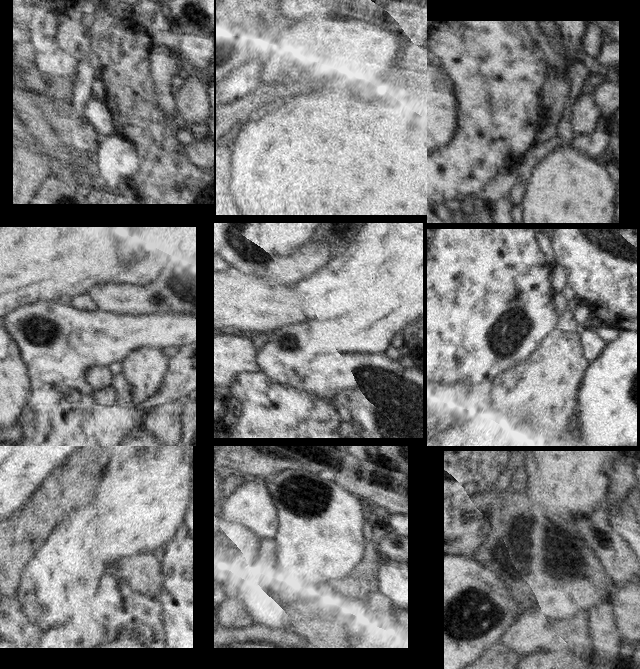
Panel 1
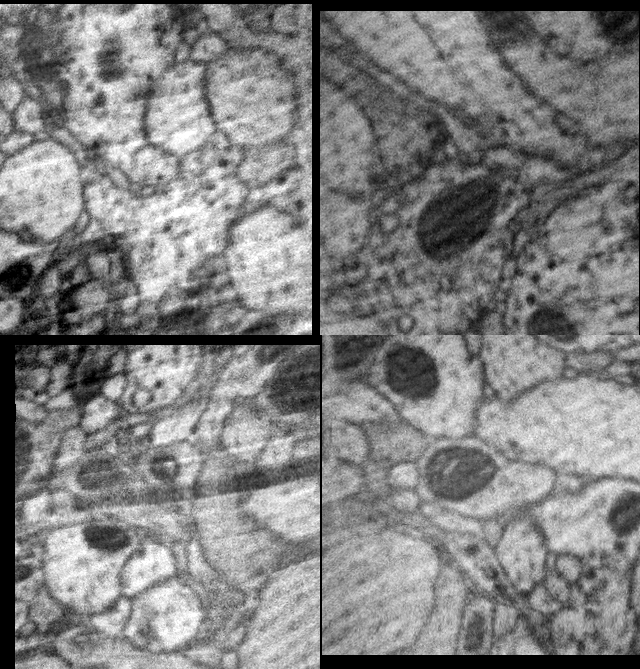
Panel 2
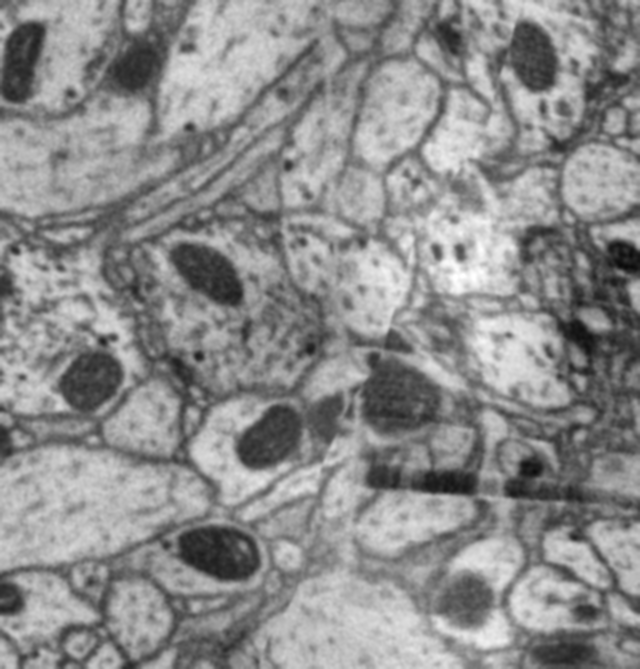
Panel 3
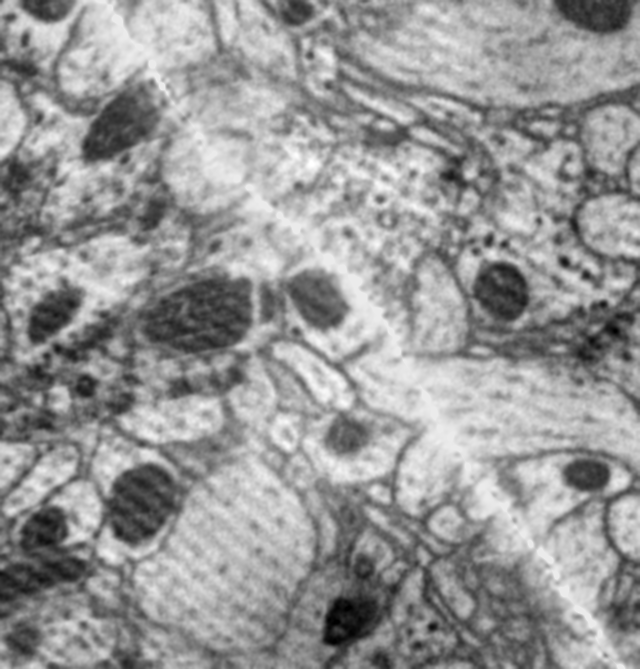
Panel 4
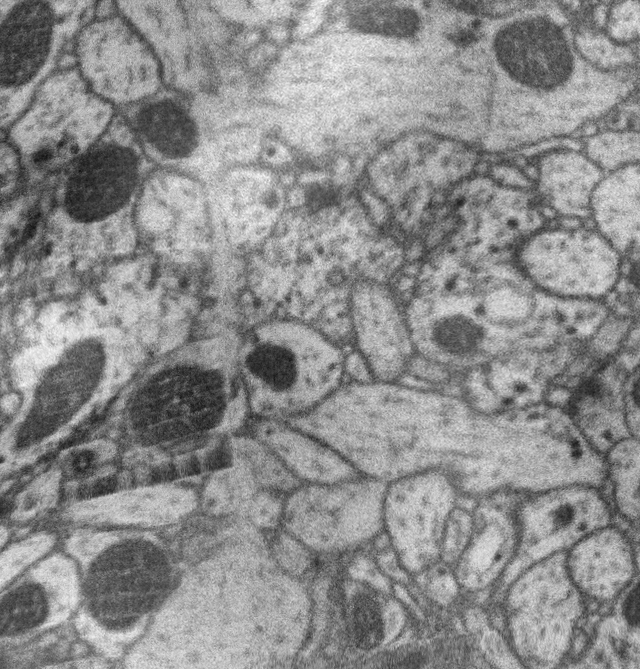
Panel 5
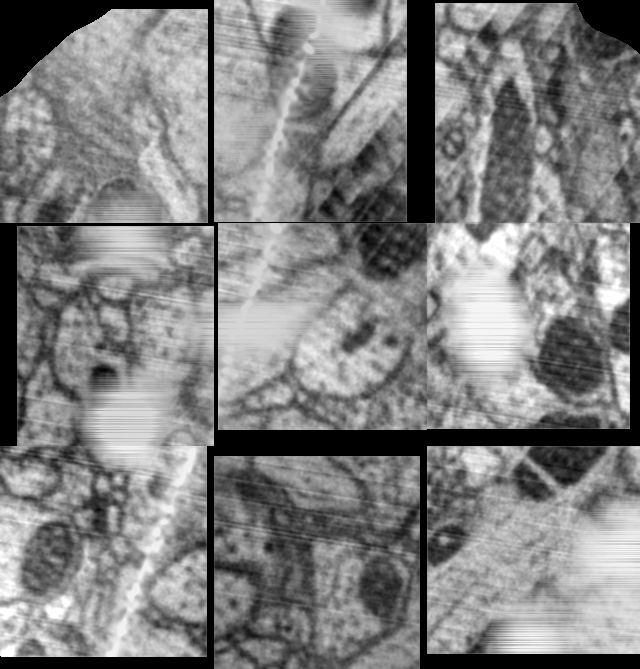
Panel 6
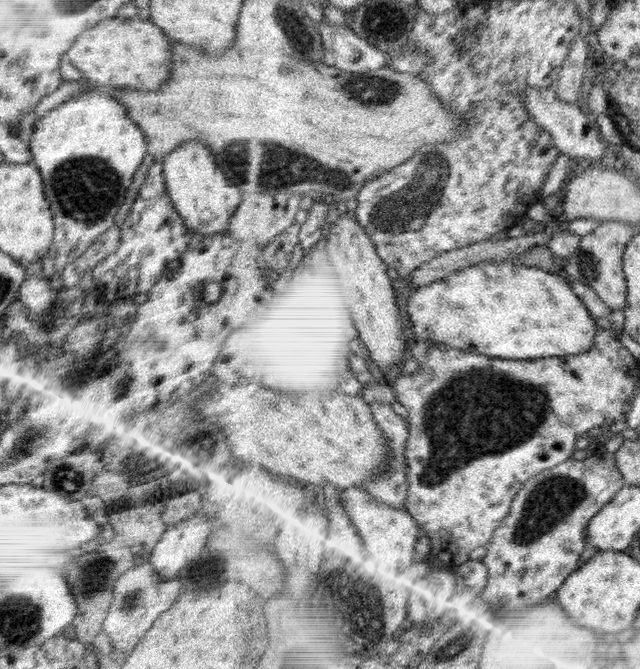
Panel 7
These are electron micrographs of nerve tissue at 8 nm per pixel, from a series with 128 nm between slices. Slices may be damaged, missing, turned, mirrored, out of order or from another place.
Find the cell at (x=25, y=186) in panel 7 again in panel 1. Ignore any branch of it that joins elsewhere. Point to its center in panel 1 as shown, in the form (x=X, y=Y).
(x=569, y=200)

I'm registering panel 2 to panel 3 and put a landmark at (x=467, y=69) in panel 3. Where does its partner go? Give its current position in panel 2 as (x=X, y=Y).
(x=166, y=48)

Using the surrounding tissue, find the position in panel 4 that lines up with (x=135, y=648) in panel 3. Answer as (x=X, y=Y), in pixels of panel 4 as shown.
(x=429, y=525)

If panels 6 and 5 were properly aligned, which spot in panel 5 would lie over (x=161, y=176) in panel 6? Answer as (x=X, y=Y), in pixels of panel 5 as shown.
(x=316, y=620)

